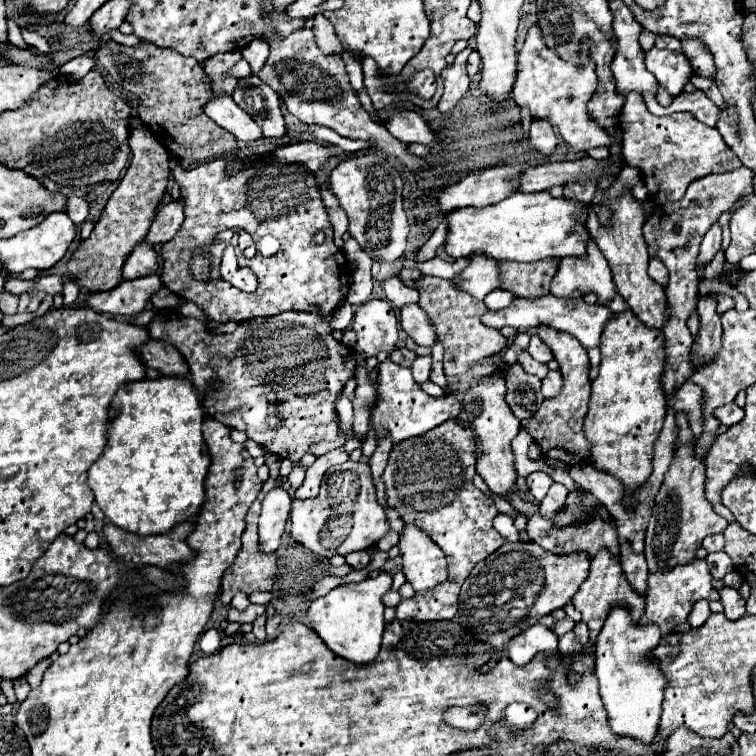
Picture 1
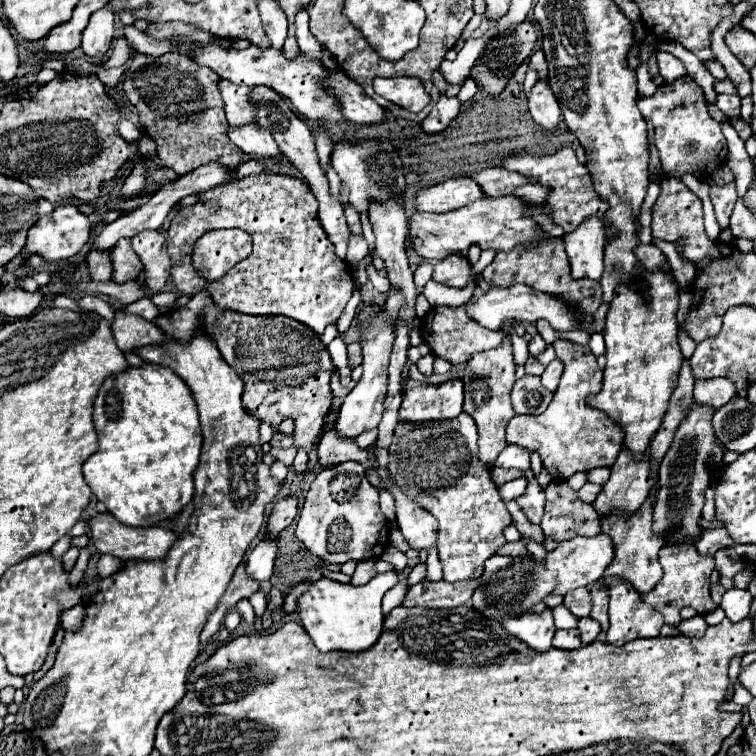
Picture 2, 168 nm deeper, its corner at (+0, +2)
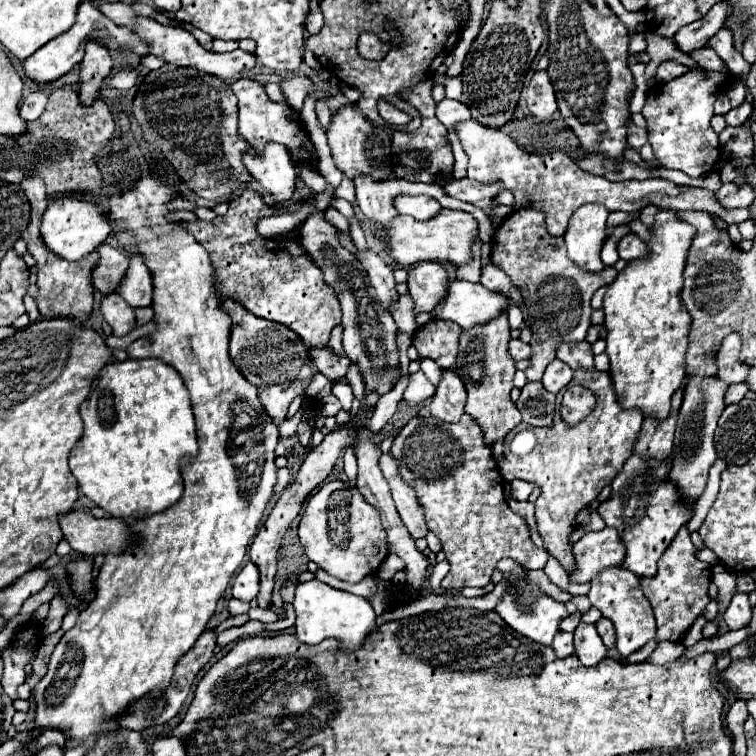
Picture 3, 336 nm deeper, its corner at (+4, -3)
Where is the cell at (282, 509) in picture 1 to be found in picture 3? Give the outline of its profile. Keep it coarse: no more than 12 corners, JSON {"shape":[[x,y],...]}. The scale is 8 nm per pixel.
{"shape":[[252,562],[242,568],[232,584],[232,596],[254,600],[260,586]]}

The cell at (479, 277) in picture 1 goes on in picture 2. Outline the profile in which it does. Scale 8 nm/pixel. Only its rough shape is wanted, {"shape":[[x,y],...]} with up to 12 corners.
{"shape":[[456,255],[434,265],[434,281],[464,289],[478,285],[466,257]]}

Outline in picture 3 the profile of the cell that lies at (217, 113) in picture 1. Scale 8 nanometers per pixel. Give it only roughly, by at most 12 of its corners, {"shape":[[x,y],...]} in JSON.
{"shape":[[282,144],[248,152],[248,172],[278,206],[294,196],[296,168]]}

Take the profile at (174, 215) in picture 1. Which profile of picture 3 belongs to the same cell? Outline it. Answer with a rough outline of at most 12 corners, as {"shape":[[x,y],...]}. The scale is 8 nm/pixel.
{"shape":[[142,256],[130,258],[118,286],[134,308],[152,304],[152,274]]}

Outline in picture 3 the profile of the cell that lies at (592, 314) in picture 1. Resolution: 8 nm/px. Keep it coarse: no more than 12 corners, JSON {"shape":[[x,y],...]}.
{"shape":[[452,280],[432,318],[462,328],[506,312],[506,298]]}

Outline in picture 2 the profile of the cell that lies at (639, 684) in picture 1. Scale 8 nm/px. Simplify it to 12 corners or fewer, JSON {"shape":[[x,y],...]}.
{"shape":[[608,579],[608,643],[660,635],[664,617],[630,583]]}

